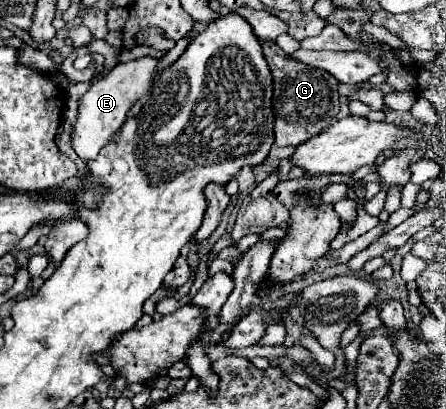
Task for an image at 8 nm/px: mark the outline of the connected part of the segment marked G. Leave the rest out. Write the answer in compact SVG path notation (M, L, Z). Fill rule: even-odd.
M261 41L263 55L271 67L275 93L273 93L273 111L275 111L275 143L279 147L297 147L299 143L315 137L323 129L335 123L339 113L339 93L337 79L329 73L293 61L281 47L273 41Z

